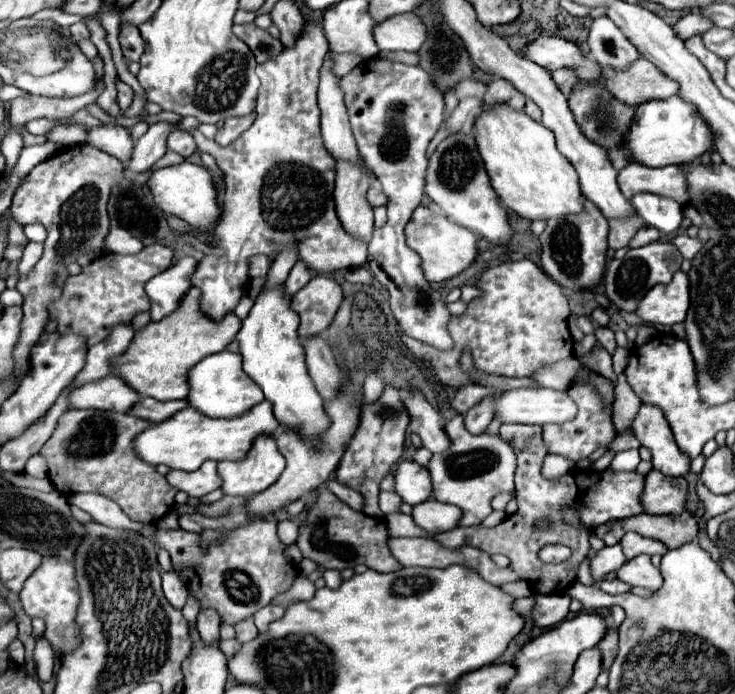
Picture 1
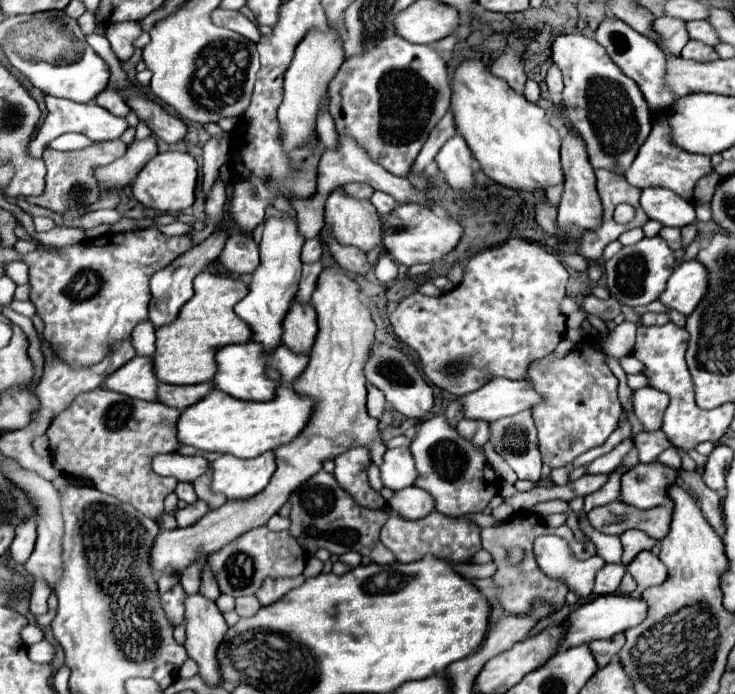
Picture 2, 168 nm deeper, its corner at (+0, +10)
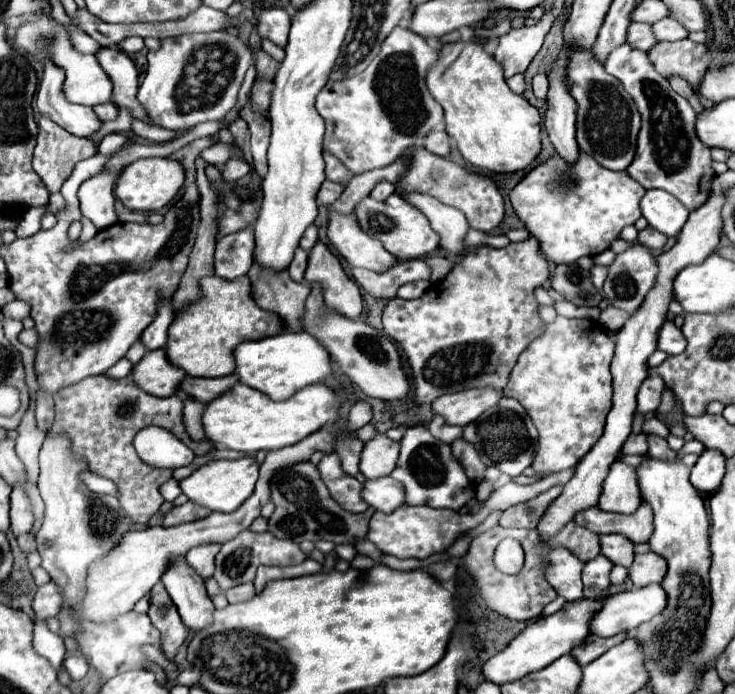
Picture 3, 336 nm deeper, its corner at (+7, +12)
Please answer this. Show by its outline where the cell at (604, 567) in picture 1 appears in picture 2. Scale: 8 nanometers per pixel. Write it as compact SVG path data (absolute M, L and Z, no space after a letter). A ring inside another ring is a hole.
M539 536L535 540L535 558L539 568L551 576L563 580L569 590L587 598L593 590L595 574L605 566L601 556L591 556L587 560L573 558L569 546L559 536Z

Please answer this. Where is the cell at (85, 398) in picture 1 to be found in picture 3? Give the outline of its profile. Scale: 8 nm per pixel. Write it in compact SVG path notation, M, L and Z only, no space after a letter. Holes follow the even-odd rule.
M158 348L144 354L144 358L134 366L130 378L144 392L150 392L154 396L172 396L176 394L176 388L180 386L180 380L184 380L184 376L184 370L176 368L168 360L166 348Z

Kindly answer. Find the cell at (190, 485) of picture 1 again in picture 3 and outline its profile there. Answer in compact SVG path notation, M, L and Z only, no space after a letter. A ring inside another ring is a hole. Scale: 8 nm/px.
M146 426L134 436L138 456L156 468L178 468L194 460L194 452L166 428Z

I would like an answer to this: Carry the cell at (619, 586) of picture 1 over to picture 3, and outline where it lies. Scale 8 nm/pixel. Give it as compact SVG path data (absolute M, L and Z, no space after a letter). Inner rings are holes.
M596 556L594 560L586 562L582 568L582 582L584 582L584 596L598 598L610 586L610 570L612 562L606 556Z

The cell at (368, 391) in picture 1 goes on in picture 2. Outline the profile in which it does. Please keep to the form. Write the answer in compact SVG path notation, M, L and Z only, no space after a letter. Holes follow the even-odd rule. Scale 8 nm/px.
M367 384L367 410L369 410L369 416L373 418L379 418L387 406L387 400L383 398L383 392L377 388L377 386L371 386Z

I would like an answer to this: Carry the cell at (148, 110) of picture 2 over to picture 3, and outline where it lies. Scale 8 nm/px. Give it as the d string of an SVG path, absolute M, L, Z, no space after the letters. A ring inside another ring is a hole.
M100 48L96 52L96 60L114 84L114 104L130 108L134 118L144 120L146 114L136 100L138 72L132 58L126 56L126 52L122 52L120 48Z

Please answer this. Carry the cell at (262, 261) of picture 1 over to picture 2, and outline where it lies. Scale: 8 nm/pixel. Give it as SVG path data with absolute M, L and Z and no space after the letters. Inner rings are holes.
M233 232L227 240L227 246L223 248L219 256L221 264L231 270L231 274L243 274L249 276L259 266L259 246L253 242L251 234Z

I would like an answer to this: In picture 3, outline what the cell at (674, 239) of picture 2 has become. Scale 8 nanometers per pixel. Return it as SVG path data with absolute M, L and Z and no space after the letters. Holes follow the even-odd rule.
M648 226L642 232L638 232L638 240L640 240L640 244L646 244L648 248L664 248L668 238L662 232L658 232L652 226Z

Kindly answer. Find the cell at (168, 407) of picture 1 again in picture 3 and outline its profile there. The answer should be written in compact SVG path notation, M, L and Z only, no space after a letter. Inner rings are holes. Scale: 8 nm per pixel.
M236 374L232 376L222 376L222 378L192 378L186 376L180 384L180 392L208 404L214 400L214 396L224 394L228 388L232 388L236 384Z

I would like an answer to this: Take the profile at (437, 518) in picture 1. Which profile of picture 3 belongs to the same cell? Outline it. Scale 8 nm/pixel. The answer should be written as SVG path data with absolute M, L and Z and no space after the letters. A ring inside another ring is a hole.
M382 476L376 480L366 480L362 484L362 498L368 506L380 512L392 512L404 504L404 488L398 480Z

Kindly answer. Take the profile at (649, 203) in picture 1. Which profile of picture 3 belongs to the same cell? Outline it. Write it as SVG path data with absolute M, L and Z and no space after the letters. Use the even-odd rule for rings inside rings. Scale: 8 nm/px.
M648 190L640 202L642 216L648 224L666 236L676 236L688 220L688 208L664 190Z

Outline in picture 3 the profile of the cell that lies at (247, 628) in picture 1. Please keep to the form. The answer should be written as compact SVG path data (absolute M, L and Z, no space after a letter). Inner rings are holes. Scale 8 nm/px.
M250 582L250 584L240 584L240 586L236 586L236 588L226 590L226 598L228 598L230 604L234 604L234 602L246 602L246 600L250 600L254 594L256 594L256 590L254 590L254 584L252 584L252 582Z

